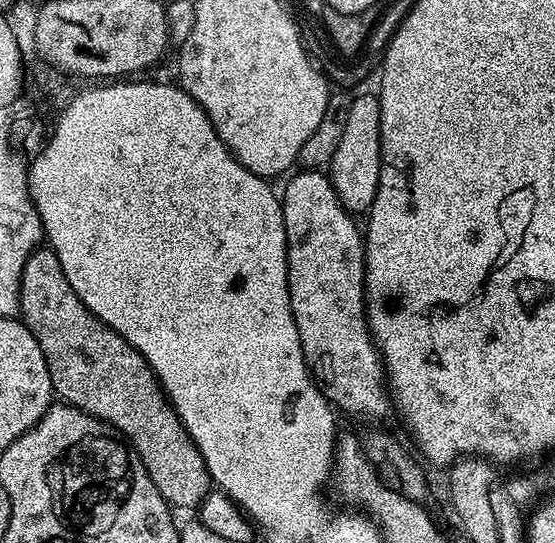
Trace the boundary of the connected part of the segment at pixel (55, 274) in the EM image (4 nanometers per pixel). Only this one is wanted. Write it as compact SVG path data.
M50 247L35 249L26 261L20 280L19 316L24 326L34 335L38 347L42 347L55 396L61 402L73 405L83 413L94 415L107 425L113 425L130 448L140 456L154 487L158 487L162 499L167 501L169 506L177 510L195 510L201 505L204 496L210 491L208 468L198 447L190 439L186 427L182 425L174 407L164 394L159 379L137 349L130 347L130 343L126 343L126 339L122 339L118 331L102 323L102 319L93 315L86 303L78 299L74 287L70 287L70 279L66 279L66 271L62 271L62 263L58 263L58 255Z

